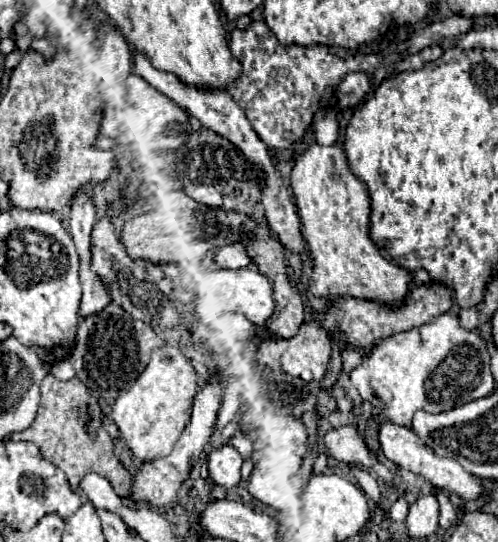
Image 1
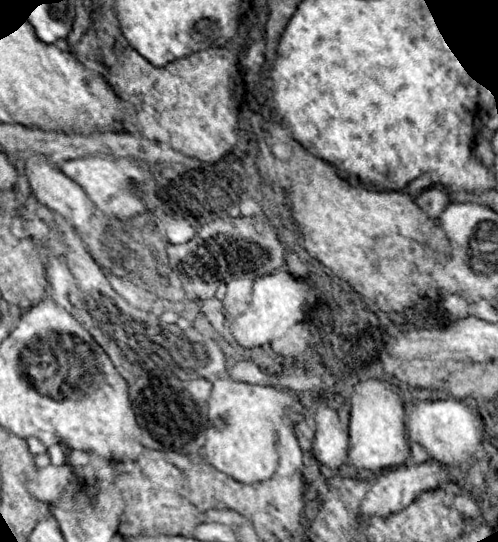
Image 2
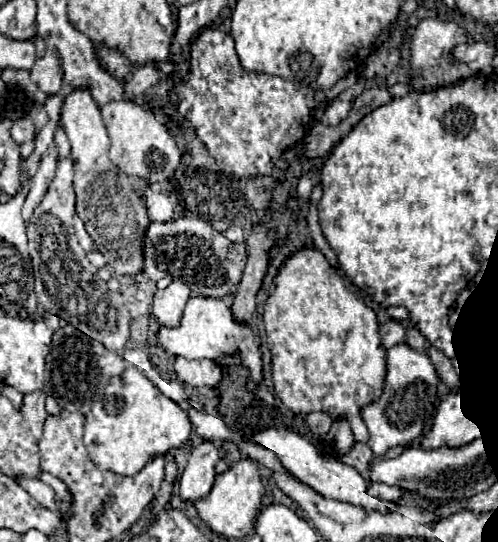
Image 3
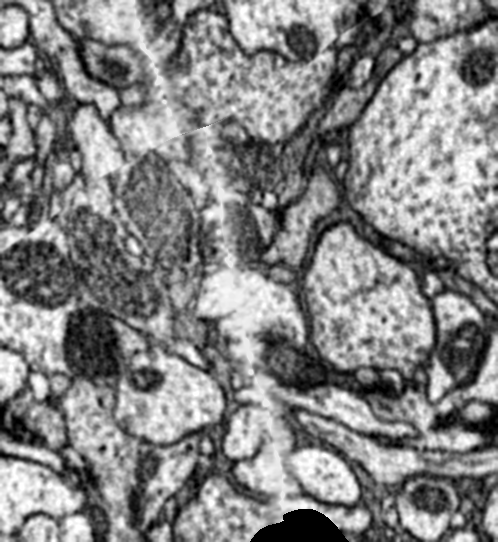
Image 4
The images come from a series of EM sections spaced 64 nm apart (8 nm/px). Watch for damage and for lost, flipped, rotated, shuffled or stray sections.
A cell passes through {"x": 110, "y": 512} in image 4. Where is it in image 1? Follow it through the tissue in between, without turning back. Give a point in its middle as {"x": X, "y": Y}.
{"x": 158, "y": 482}

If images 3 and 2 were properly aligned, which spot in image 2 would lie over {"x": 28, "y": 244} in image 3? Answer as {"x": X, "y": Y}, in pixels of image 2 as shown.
{"x": 82, "y": 326}

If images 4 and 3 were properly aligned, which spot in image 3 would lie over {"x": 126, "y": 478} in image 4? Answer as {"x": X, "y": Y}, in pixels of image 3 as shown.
{"x": 88, "y": 504}

